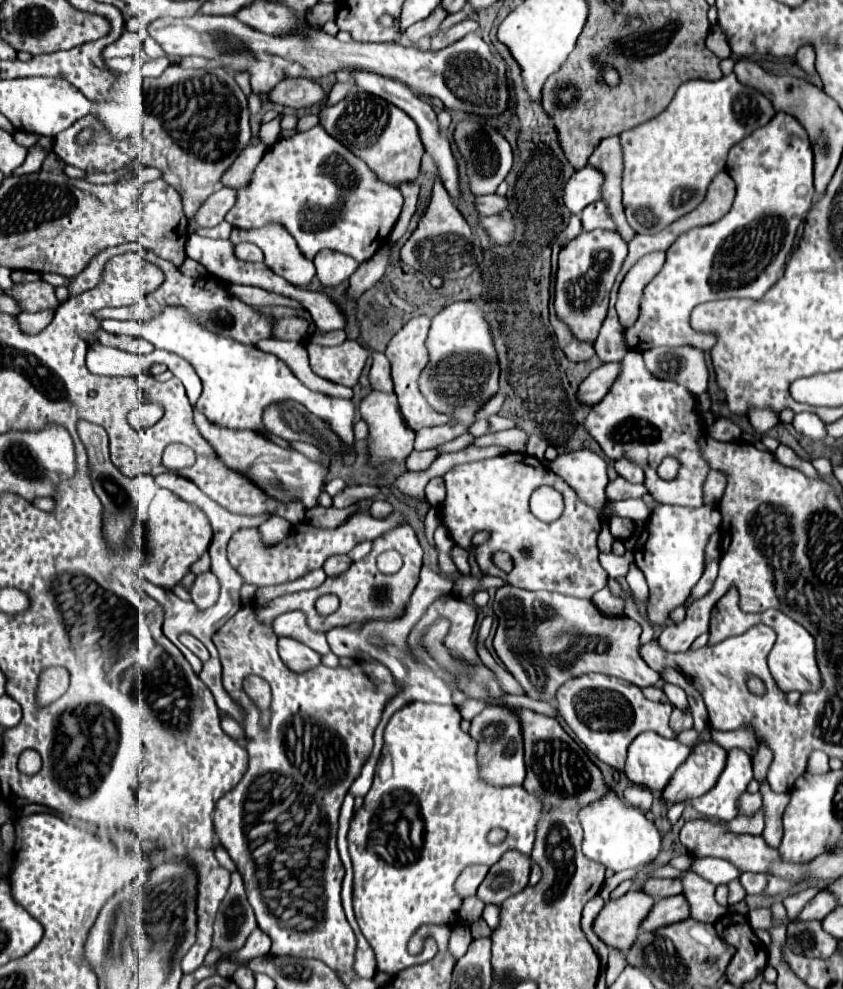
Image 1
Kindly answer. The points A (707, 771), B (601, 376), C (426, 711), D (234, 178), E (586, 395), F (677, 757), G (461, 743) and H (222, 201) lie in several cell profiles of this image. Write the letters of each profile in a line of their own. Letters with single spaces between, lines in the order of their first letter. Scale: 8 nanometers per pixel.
A
B E
C G
D
F
H

